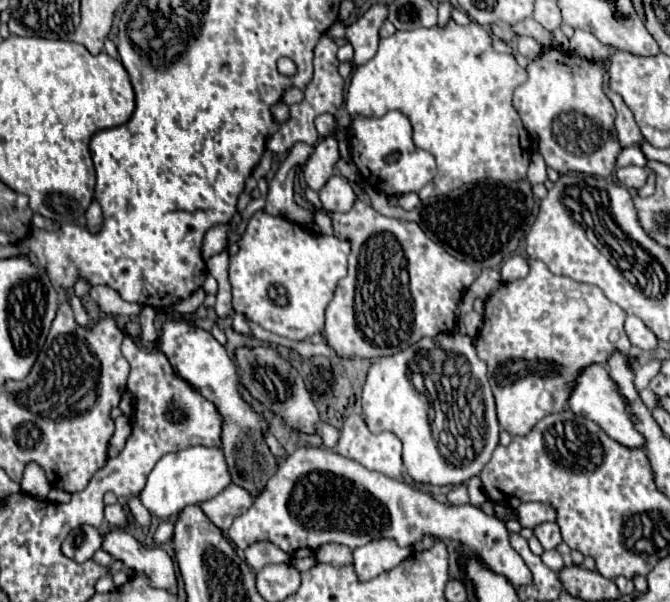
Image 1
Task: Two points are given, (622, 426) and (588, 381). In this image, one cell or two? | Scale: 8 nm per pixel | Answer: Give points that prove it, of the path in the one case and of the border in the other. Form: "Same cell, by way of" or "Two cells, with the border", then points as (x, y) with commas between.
Same cell, by way of (600, 405)

